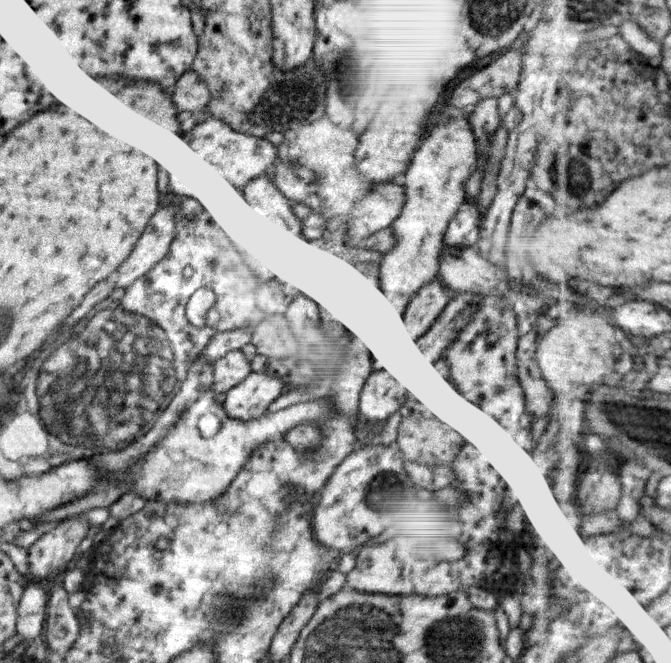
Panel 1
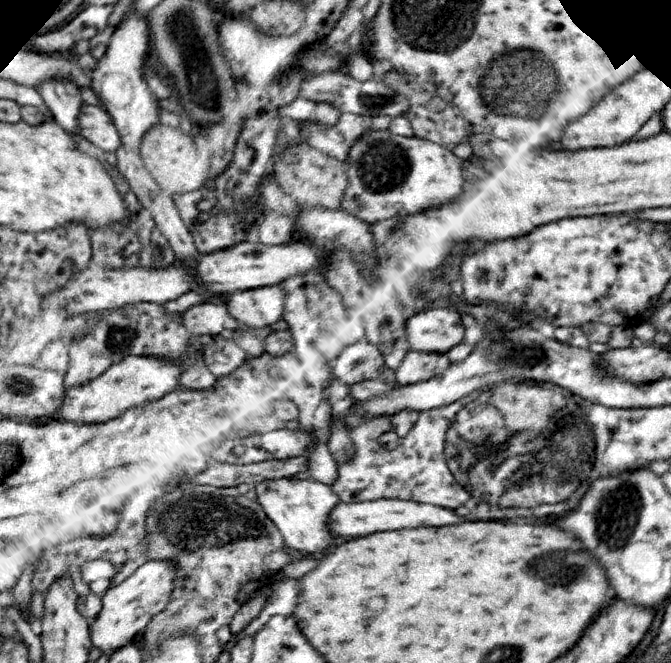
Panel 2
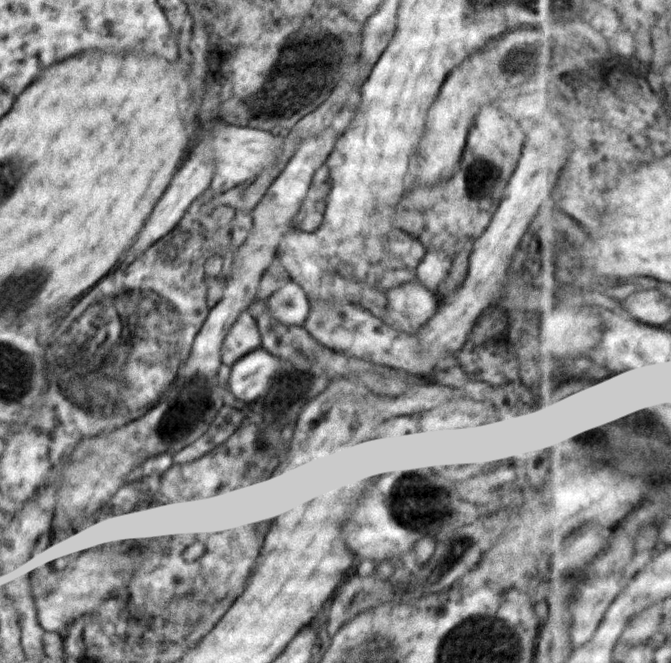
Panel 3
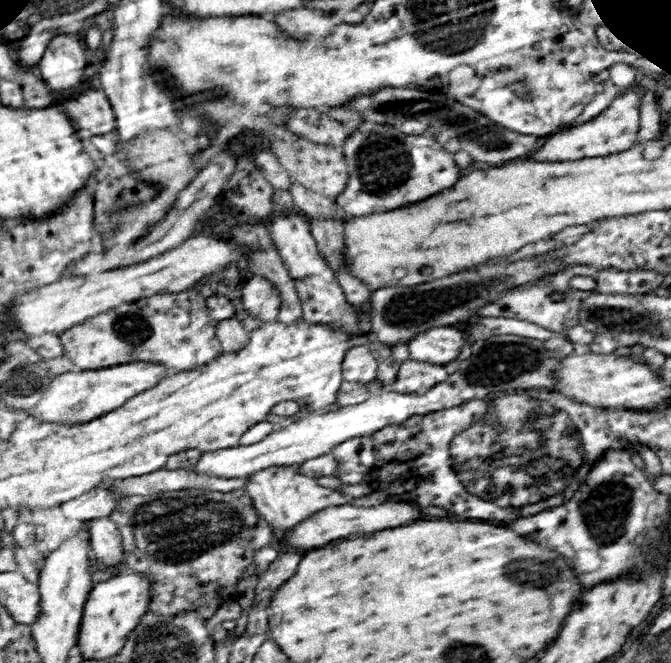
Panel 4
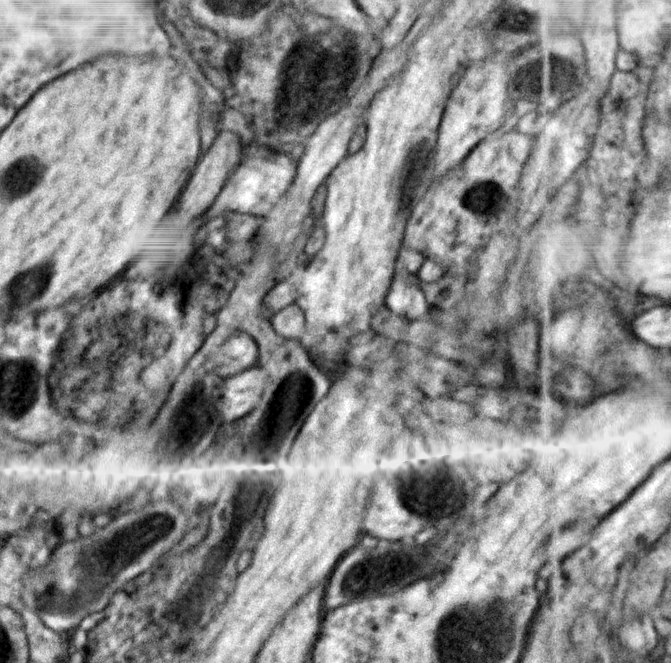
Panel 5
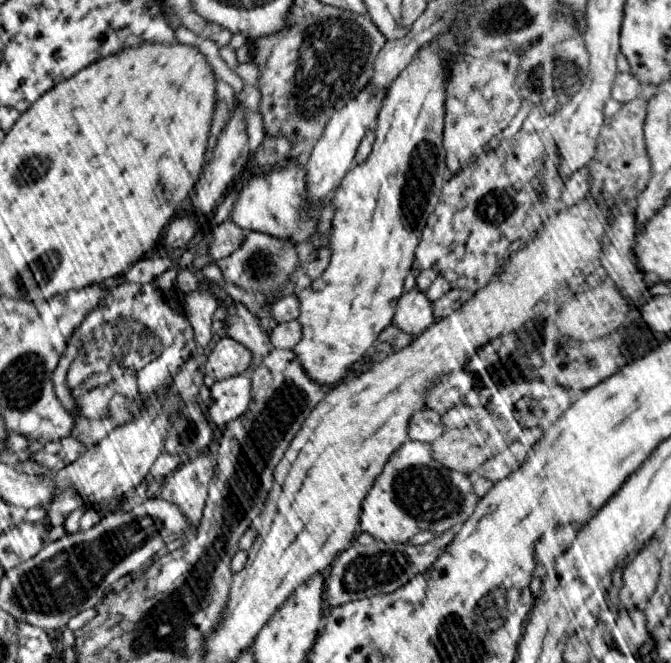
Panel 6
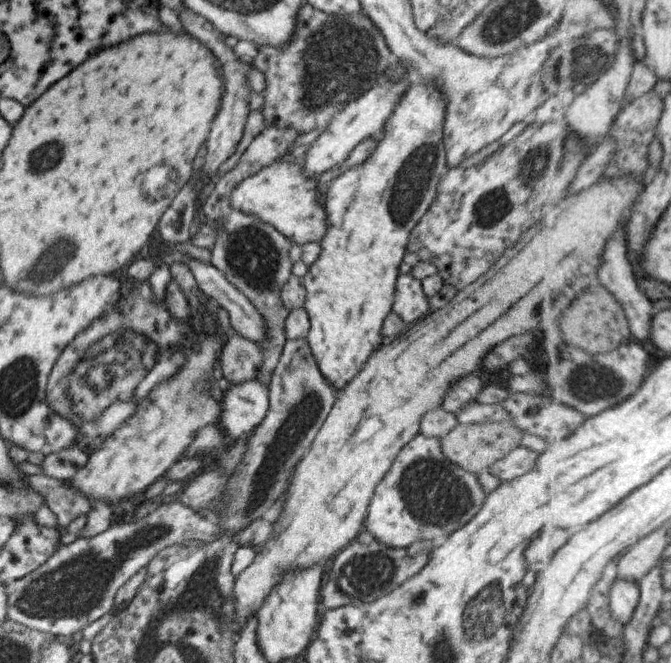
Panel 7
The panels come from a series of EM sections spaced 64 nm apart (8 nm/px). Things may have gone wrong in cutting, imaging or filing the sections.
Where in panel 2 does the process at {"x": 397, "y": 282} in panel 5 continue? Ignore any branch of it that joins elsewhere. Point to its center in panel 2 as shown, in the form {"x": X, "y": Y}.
{"x": 258, "y": 309}

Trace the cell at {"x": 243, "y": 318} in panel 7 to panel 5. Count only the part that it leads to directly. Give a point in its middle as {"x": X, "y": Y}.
{"x": 262, "y": 331}

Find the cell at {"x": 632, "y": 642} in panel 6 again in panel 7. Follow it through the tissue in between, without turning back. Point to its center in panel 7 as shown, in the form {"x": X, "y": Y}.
{"x": 625, "y": 593}

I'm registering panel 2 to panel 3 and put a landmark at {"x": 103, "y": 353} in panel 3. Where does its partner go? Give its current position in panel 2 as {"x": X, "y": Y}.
{"x": 531, "y": 457}

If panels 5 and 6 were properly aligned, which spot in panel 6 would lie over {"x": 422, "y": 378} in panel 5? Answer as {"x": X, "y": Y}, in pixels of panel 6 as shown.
{"x": 423, "y": 389}

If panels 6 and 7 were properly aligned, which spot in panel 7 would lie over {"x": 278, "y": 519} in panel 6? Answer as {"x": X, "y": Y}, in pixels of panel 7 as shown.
{"x": 286, "y": 519}

